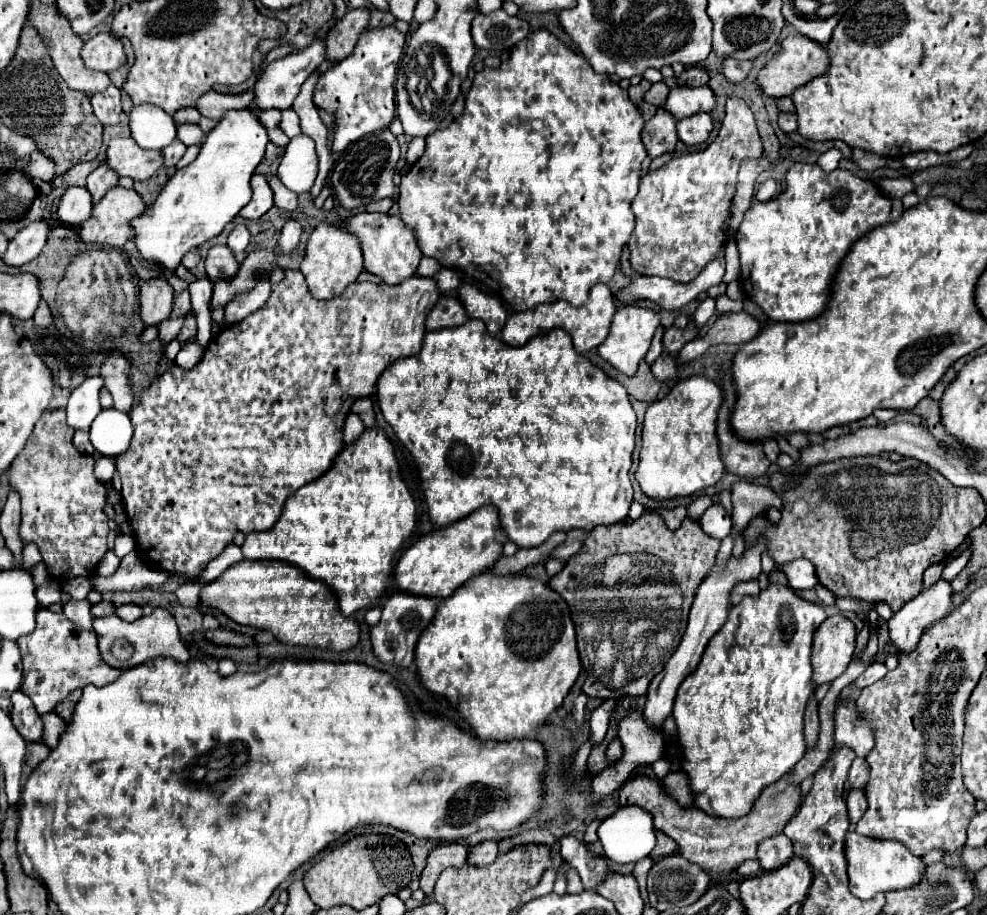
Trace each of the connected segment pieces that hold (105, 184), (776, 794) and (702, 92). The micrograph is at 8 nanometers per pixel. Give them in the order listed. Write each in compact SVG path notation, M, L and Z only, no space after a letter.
M105 163L103 165L99 165L89 177L87 177L87 189L89 189L89 193L93 195L93 203L97 203L97 201L101 201L103 199L103 195L111 189L111 187L115 187L119 183L119 175L115 175L113 171L111 171L111 167L107 167Z
M631 775L625 783L619 787L619 803L621 805L639 805L647 811L651 811L655 819L655 829L663 831L669 835L677 847L679 855L685 857L687 861L703 867L703 871L709 873L714 885L721 885L723 879L727 879L743 861L747 859L757 859L757 847L759 841L765 837L779 833L785 823L797 813L799 809L799 787L789 785L787 779L779 779L777 783L769 785L763 789L763 793L755 799L753 809L739 819L723 819L723 817L713 817L699 807L681 807L677 799L673 799L665 787L663 781L657 777L647 777L647 775Z
M709 85L703 87L673 87L665 109L673 113L677 119L695 115L699 111L713 111L715 107L715 93Z

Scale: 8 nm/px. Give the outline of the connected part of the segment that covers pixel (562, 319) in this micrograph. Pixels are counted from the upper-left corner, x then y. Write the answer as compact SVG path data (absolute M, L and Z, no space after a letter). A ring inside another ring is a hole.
M597 285L597 287L591 287L591 293L589 293L589 299L583 307L571 307L569 303L563 303L563 301L555 301L555 303L545 303L545 305L539 305L539 307L533 307L531 311L521 311L521 313L513 313L507 323L505 323L505 329L503 329L503 341L513 345L513 347L521 347L525 345L531 337L543 333L543 331L549 331L549 329L565 329L571 337L573 337L573 345L575 345L575 351L577 353L585 353L589 349L595 349L599 347L607 335L609 335L609 327L611 327L611 319L615 315L615 295L611 293L611 289L607 285Z

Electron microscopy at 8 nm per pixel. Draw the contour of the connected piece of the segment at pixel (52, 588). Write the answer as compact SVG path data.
M59 583L37 587L37 599L39 599L41 607L49 607L49 605L59 603L59 597L61 597Z

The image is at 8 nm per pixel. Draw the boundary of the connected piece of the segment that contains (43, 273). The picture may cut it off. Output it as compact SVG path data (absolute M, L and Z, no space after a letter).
M63 225L53 227L41 255L37 259L33 259L31 263L23 265L23 267L11 269L11 273L27 271L27 273L37 275L39 281L41 281L41 297L49 303L51 313L57 315L57 307L55 307L57 283L63 279L65 267L71 263L71 259L83 247L85 247L85 243L79 241L77 231L73 231L69 227L63 227Z

